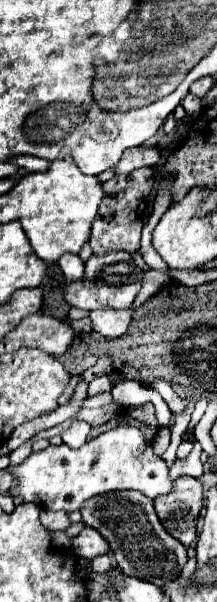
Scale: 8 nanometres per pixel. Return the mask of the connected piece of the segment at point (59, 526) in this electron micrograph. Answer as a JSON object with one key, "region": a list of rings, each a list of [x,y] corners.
{"region":[[[43,510],[43,514],[41,514],[41,524],[43,524],[47,530],[55,532],[55,530],[67,530],[67,528],[71,526],[71,520],[67,518],[67,514],[65,514],[63,510],[59,510],[59,512]]]}

